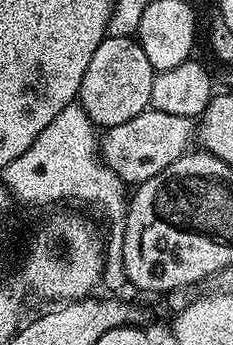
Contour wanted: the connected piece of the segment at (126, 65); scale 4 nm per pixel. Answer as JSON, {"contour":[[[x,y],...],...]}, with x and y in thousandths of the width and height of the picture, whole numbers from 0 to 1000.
{"contour":[[[459,101],[429,133],[412,133],[412,157],[395,157],[378,203],[361,203],[330,299],[352,304],[386,351],[425,374],[515,365],[515,354],[549,354],[549,342],[584,342],[584,330],[644,310],[665,217],[652,180],[635,180],[575,104]]]}

